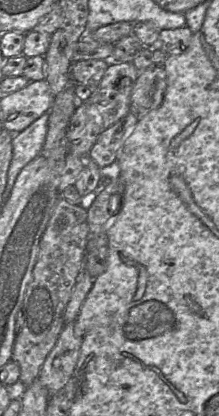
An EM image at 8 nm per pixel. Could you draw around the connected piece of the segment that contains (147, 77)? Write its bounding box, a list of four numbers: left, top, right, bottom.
[131,65,167,114]

